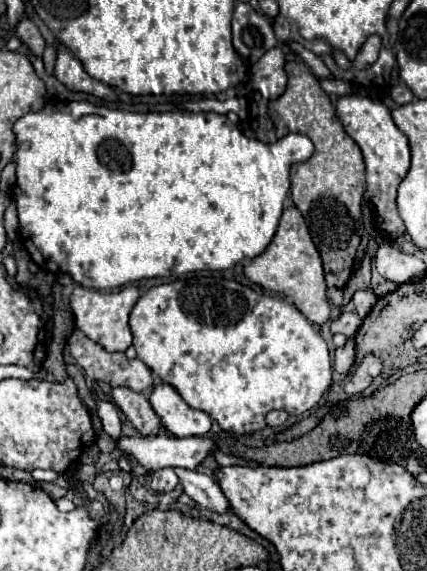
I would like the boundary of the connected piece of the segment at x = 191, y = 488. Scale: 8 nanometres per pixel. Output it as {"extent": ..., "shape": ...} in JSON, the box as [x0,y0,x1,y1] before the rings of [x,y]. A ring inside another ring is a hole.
{"extent":[175,469,231,513],"shape":[[[175,469],[183,491],[201,507],[215,511],[215,513],[227,513],[231,509],[227,497],[219,489],[219,485],[209,477],[199,471],[189,471],[189,469]]]}

